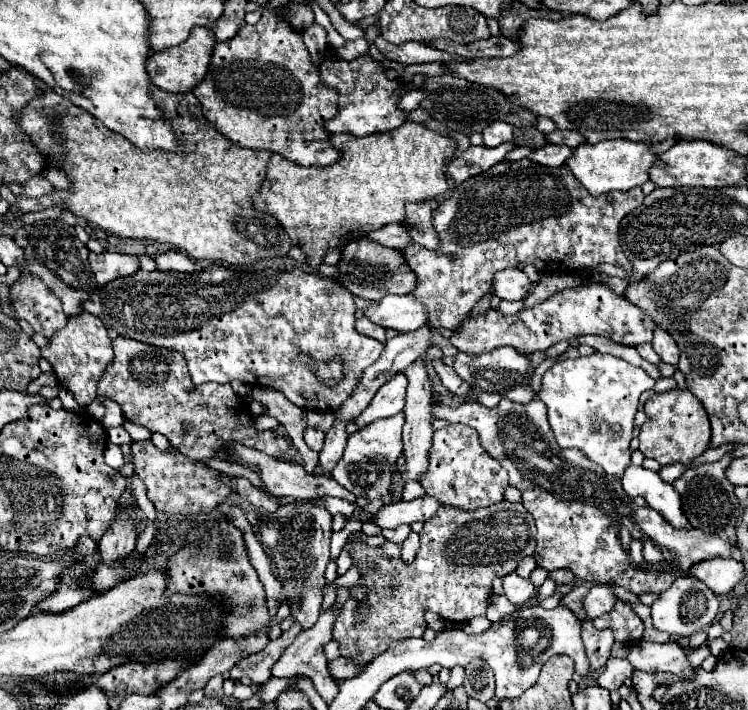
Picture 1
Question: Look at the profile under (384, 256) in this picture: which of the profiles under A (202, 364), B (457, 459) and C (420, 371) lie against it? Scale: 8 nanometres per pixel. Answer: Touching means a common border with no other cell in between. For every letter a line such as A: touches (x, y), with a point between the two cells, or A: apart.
A: touches (344, 287)
B: apart
C: apart

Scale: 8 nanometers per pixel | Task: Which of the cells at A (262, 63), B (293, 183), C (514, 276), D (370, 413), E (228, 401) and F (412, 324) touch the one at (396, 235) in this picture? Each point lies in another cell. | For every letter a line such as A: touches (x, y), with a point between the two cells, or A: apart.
A: apart
B: touches (381, 226)
C: apart
D: apart
E: apart
F: apart

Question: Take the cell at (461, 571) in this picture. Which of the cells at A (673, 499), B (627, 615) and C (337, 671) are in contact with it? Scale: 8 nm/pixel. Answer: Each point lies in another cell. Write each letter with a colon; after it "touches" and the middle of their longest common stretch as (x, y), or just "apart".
A: apart
B: apart
C: touches (352, 660)

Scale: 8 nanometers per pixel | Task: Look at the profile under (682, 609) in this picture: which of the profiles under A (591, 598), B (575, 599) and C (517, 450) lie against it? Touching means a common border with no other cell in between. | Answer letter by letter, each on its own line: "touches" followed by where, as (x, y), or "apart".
A: apart
B: apart
C: touches (671, 583)

